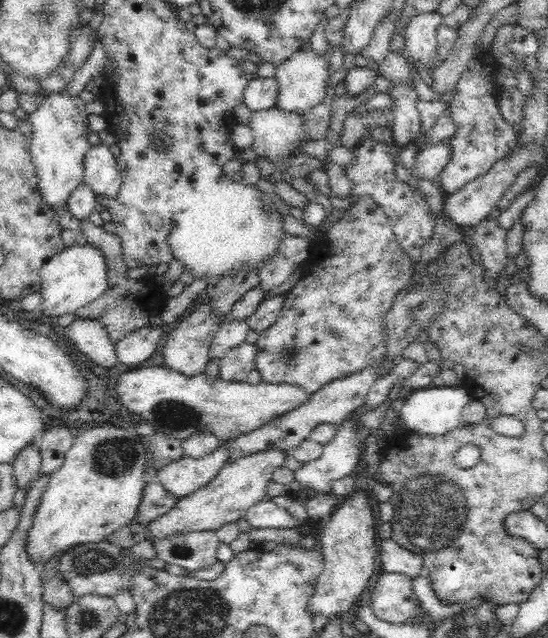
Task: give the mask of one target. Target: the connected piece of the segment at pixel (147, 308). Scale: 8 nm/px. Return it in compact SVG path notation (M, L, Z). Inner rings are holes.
M89 219L79 221L77 230L84 234L88 245L93 245L104 253L108 288L96 300L79 308L74 314L76 318L98 321L107 330L113 343L122 340L133 330L146 326L160 327L160 322L162 322L161 307L166 301L165 289L160 289L154 279L128 279L126 277L128 265L122 259L122 243L115 232L104 231L102 226L94 225Z

